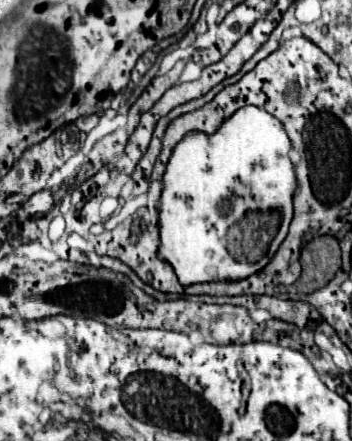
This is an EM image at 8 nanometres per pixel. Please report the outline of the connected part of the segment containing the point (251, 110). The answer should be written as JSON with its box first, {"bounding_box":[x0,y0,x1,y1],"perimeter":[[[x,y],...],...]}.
{"bounding_box":[158,105,296,285],"perimeter":[[[254,105],[238,109],[214,135],[194,131],[176,145],[164,173],[164,191],[160,197],[158,255],[172,263],[182,285],[216,279],[246,279],[266,267],[266,263],[274,257],[288,233],[292,219],[292,195],[296,191],[296,177],[288,155],[290,149],[292,145],[284,125],[268,111]]]}

